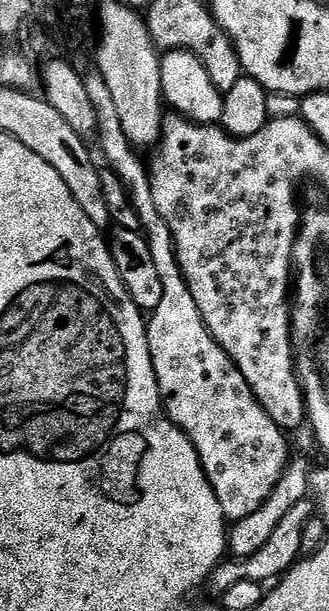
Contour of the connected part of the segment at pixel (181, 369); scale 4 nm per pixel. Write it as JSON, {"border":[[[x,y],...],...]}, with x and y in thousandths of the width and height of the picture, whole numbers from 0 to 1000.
{"border":[[[267,121],[261,131],[271,165],[283,165],[283,178],[295,178],[295,236],[301,234],[316,257],[325,259],[322,272],[343,283],[356,283],[356,290],[368,290],[368,296],[386,304],[386,314],[404,329],[404,342],[416,342],[416,355],[429,355],[429,381],[447,390],[453,414],[465,414],[465,434],[477,434],[477,453],[489,453],[489,499],[477,499],[477,506],[456,511],[444,530],[453,578],[495,663],[514,684],[559,705],[574,722],[587,722],[629,784],[647,794],[660,817],[672,820],[678,843],[693,853],[742,849],[781,840],[781,833],[793,833],[793,827],[854,787],[860,771],[878,756],[875,714],[857,699],[830,691],[818,676],[805,676],[805,669],[757,637],[745,617],[733,617],[733,604],[720,604],[714,592],[681,578],[672,565],[660,565],[660,558],[617,530],[617,520],[599,506],[599,493],[587,493],[587,480],[574,480],[574,466],[544,437],[544,422],[532,417],[532,396],[526,385],[514,381],[514,368],[502,368],[502,355],[489,355],[477,334],[465,331],[465,303],[450,268],[441,260],[435,267],[432,257],[422,255],[432,252],[401,241],[392,227],[380,224],[380,211],[368,211],[368,191],[356,191],[343,157],[331,152],[331,139],[319,139],[310,123]]]}

